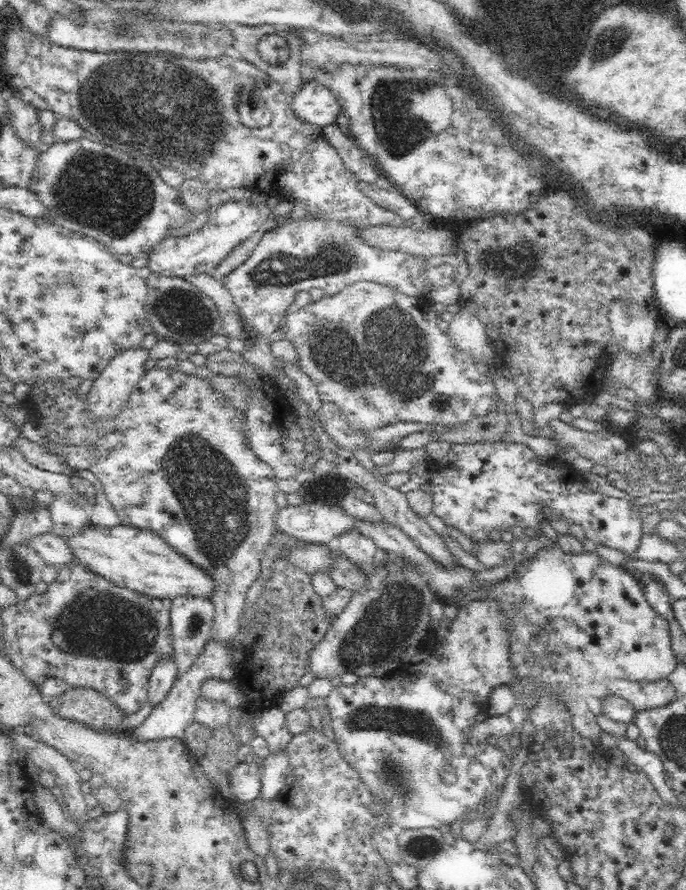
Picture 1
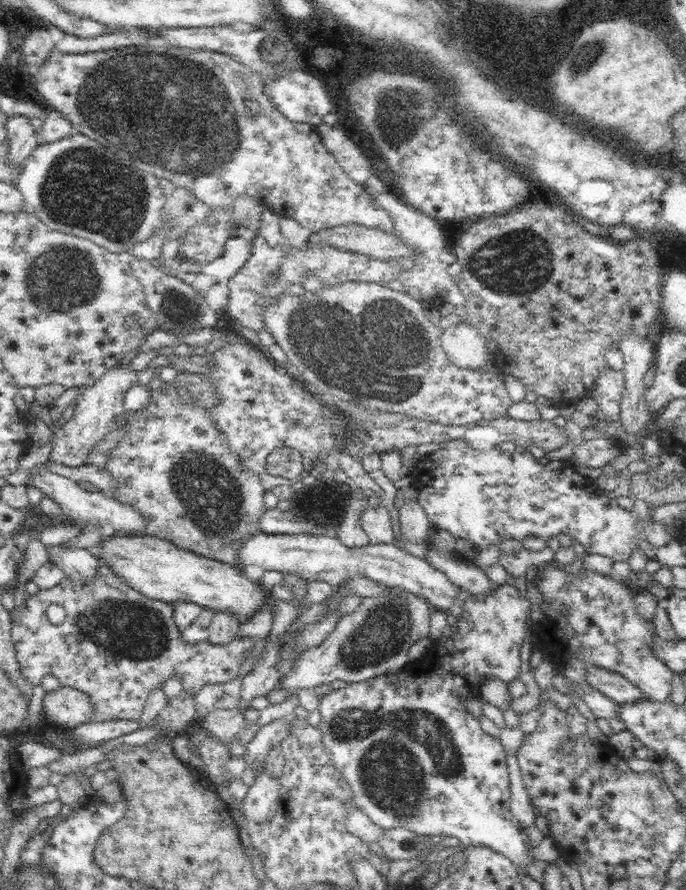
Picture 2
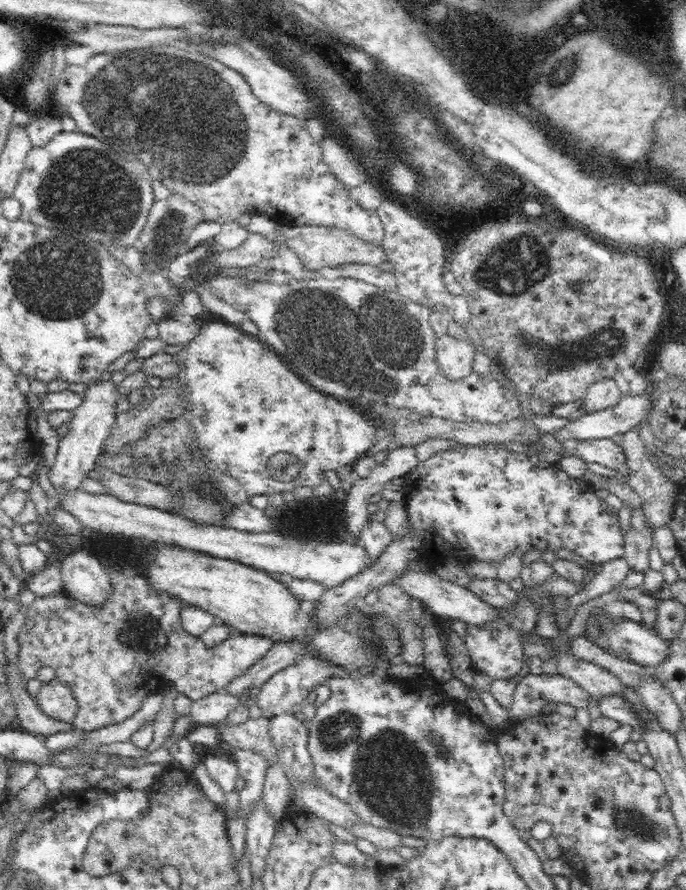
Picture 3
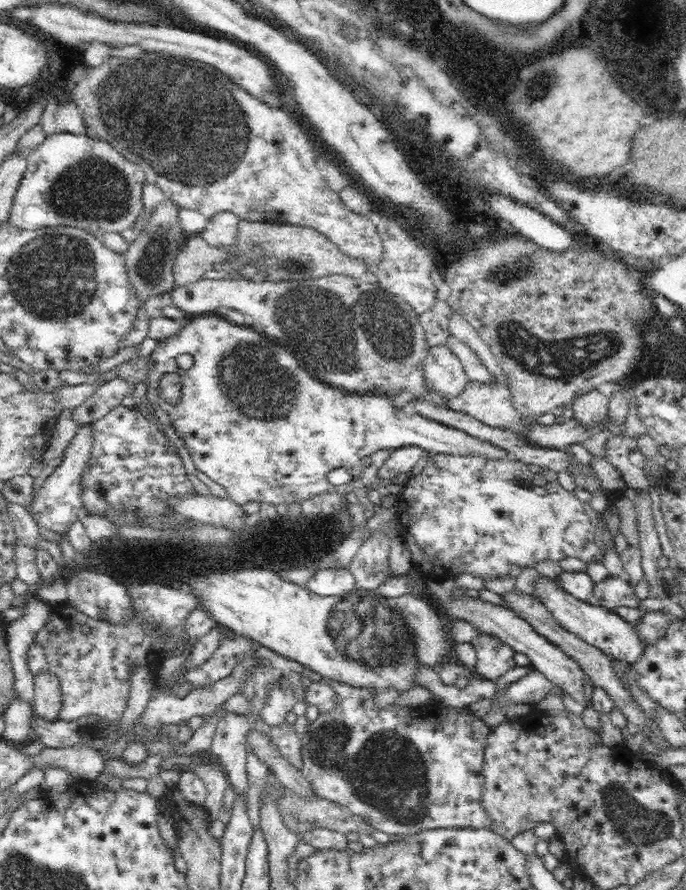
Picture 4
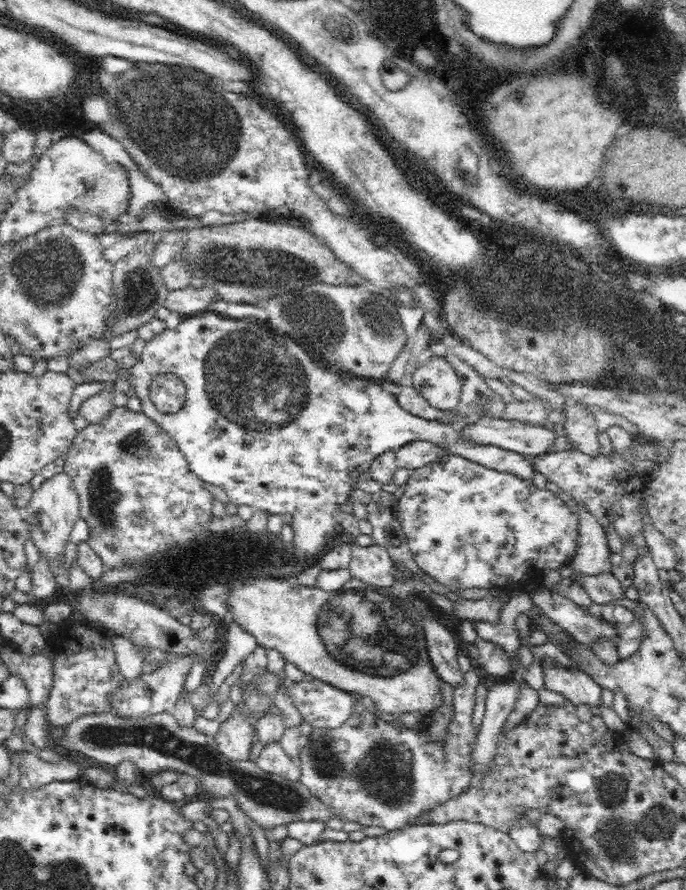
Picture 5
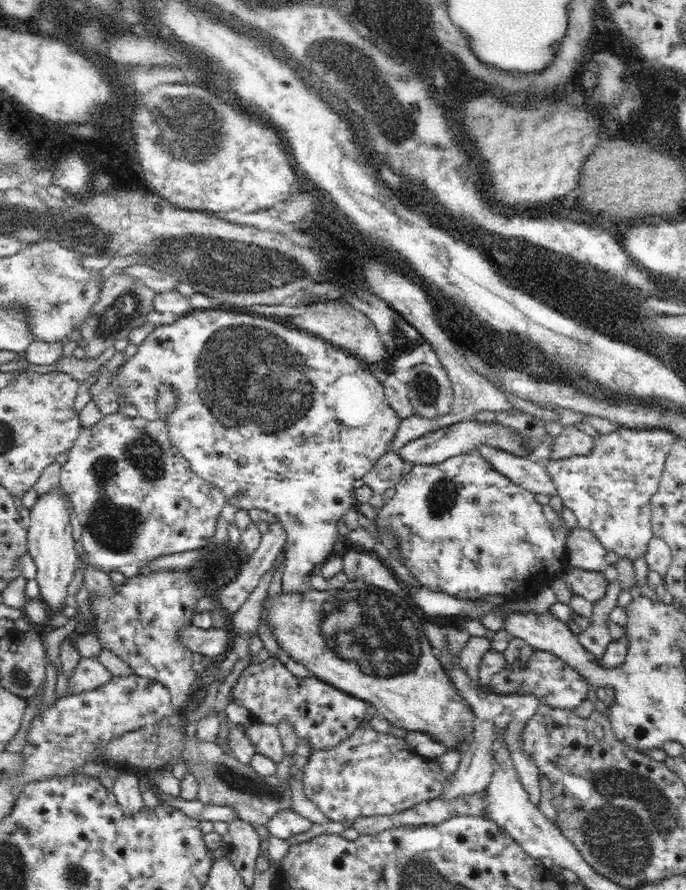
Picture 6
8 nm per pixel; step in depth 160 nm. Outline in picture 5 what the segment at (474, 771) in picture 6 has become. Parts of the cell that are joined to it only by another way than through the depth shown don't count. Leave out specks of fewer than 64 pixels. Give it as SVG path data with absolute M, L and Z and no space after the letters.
M525 678L522 682L512 679L487 689L485 715L480 724L477 748L474 749L474 757L478 760L476 771L489 766L496 750L496 736L500 728L506 725L524 687L530 687Z

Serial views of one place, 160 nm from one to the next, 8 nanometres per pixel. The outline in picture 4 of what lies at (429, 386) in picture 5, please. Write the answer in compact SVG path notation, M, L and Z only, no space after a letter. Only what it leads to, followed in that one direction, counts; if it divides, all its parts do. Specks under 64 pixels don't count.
M444 344L430 347L425 377L442 393L457 393L469 381L460 357Z

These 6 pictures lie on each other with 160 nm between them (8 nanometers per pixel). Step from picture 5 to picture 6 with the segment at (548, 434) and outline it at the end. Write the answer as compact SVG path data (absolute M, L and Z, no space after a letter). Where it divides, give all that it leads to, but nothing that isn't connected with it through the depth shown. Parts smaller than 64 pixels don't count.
M477 417L464 419L459 423L436 430L436 432L428 432L422 438L408 442L399 450L399 455L403 462L410 462L414 465L429 465L442 462L451 456L470 454L474 451L480 452L487 449L500 449L516 452L520 456L532 457L529 434L514 430L511 426L506 426L498 421L490 422L485 419L480 420Z

